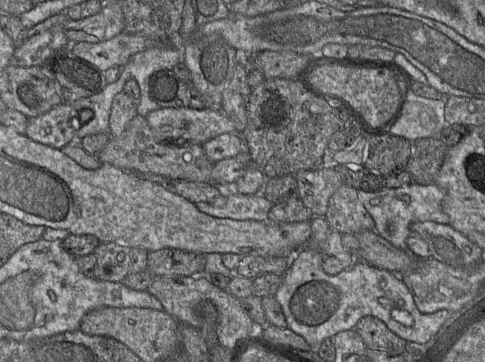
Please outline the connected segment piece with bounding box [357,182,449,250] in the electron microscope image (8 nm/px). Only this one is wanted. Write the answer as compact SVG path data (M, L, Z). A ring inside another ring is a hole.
M413 182L395 189L384 187L373 192L357 191L359 199L374 220L374 230L399 249L407 250L407 238L411 232L411 223L433 221L449 224L449 217L442 209L444 191L435 183L421 185Z

